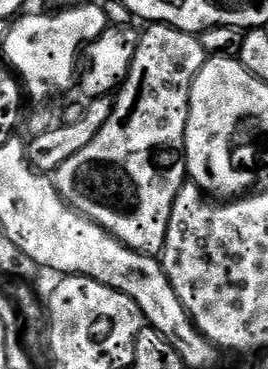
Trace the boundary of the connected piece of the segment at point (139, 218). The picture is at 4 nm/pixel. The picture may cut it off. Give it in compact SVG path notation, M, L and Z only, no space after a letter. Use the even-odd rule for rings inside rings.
M148 23L144 28L147 29L142 29L129 74L119 85L117 95L114 97L115 105L113 106L113 114L109 114L109 122L105 122L105 126L101 128L97 138L93 138L93 142L89 142L89 146L85 146L85 150L73 154L73 158L67 159L66 162L61 162L61 166L53 173L53 183L55 189L63 195L63 200L77 209L80 214L88 216L93 222L100 224L108 234L117 237L125 246L143 252L147 256L155 256L162 253L165 246L165 234L169 230L169 218L173 214L173 202L177 202L177 194L189 180L187 155L185 154L185 130L189 122L189 94L193 90L193 82L197 78L197 74L201 74L201 66L205 66L209 57L205 46L201 46L199 36L196 33L177 30L168 24Z

